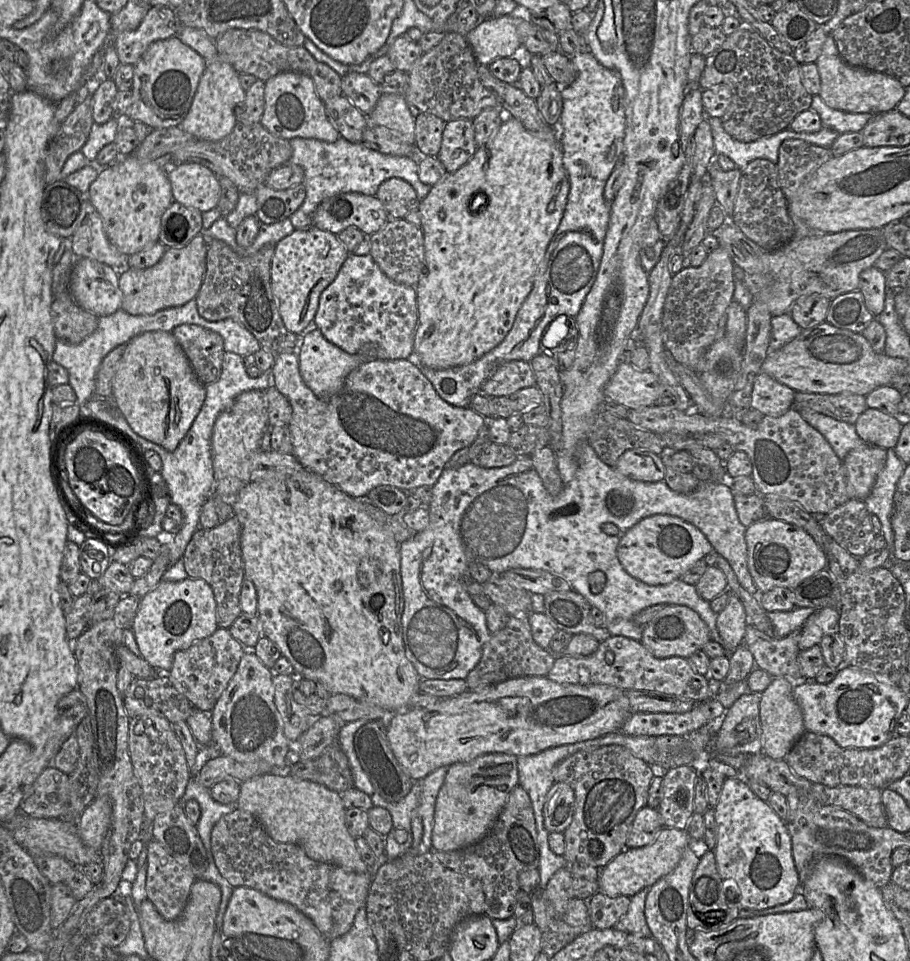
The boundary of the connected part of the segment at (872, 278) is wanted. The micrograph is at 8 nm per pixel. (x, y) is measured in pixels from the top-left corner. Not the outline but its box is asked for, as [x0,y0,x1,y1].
[858,267,887,317]

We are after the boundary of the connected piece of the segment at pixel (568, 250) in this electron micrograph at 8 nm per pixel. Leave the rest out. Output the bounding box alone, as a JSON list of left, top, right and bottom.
[420,50,626,408]

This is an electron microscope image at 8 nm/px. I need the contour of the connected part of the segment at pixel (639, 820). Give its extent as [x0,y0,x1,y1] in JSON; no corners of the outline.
[626,808,663,848]

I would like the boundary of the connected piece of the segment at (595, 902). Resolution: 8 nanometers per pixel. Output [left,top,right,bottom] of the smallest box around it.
[588,892,631,929]

